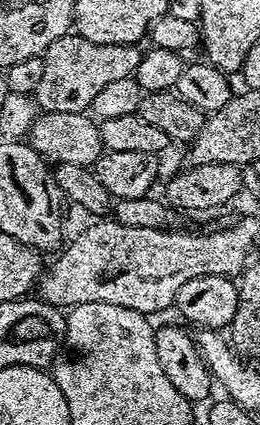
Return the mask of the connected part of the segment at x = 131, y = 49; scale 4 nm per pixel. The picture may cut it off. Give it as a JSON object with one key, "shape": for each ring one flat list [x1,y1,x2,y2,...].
{"shape":[[68,32,52,42,42,57,43,76,32,93,38,111,86,113,92,107,95,96,99,96,107,84,136,75,142,53,142,47,137,44,99,45,76,32]]}

